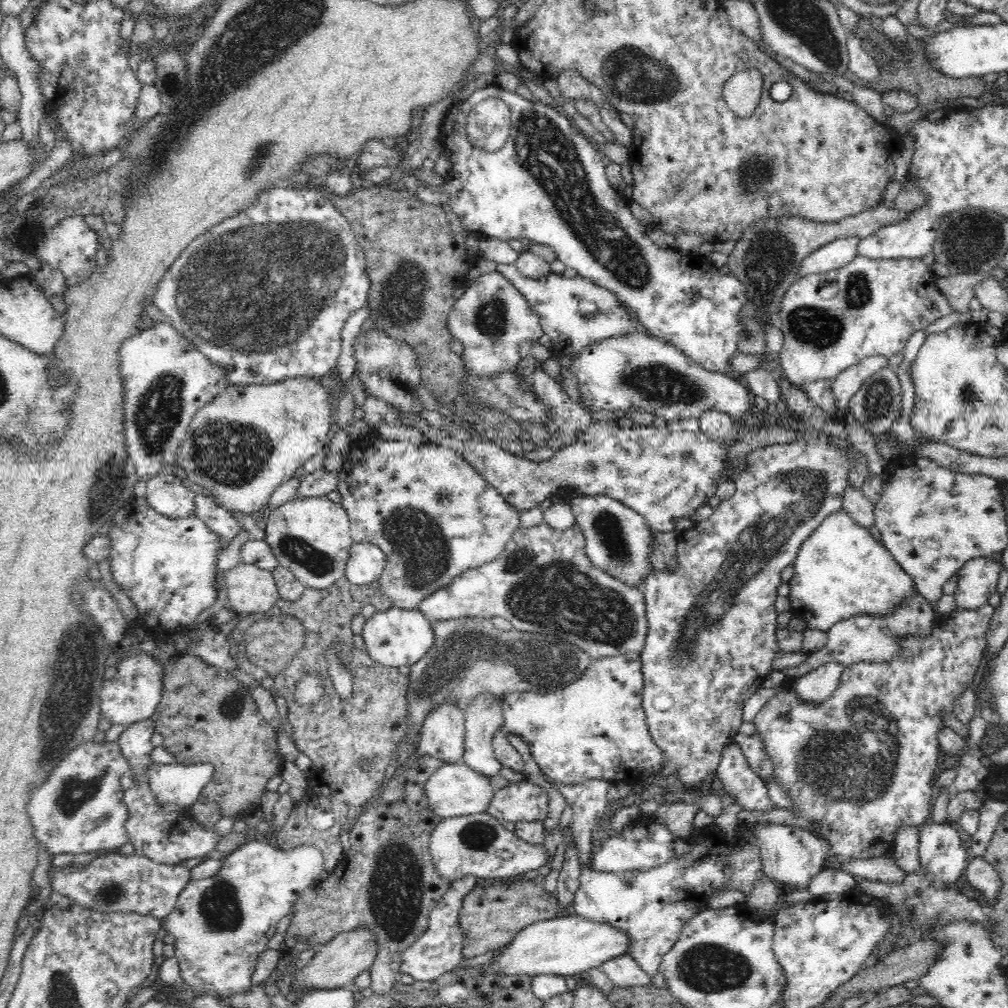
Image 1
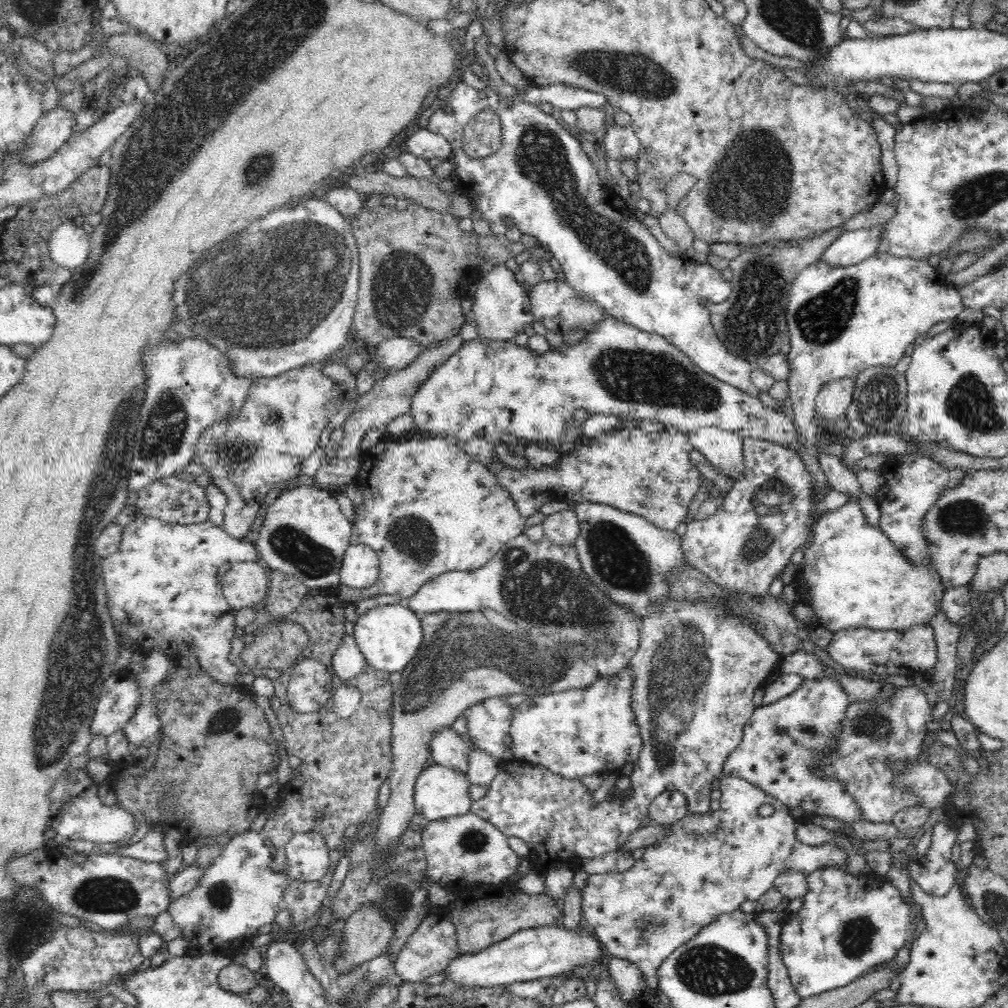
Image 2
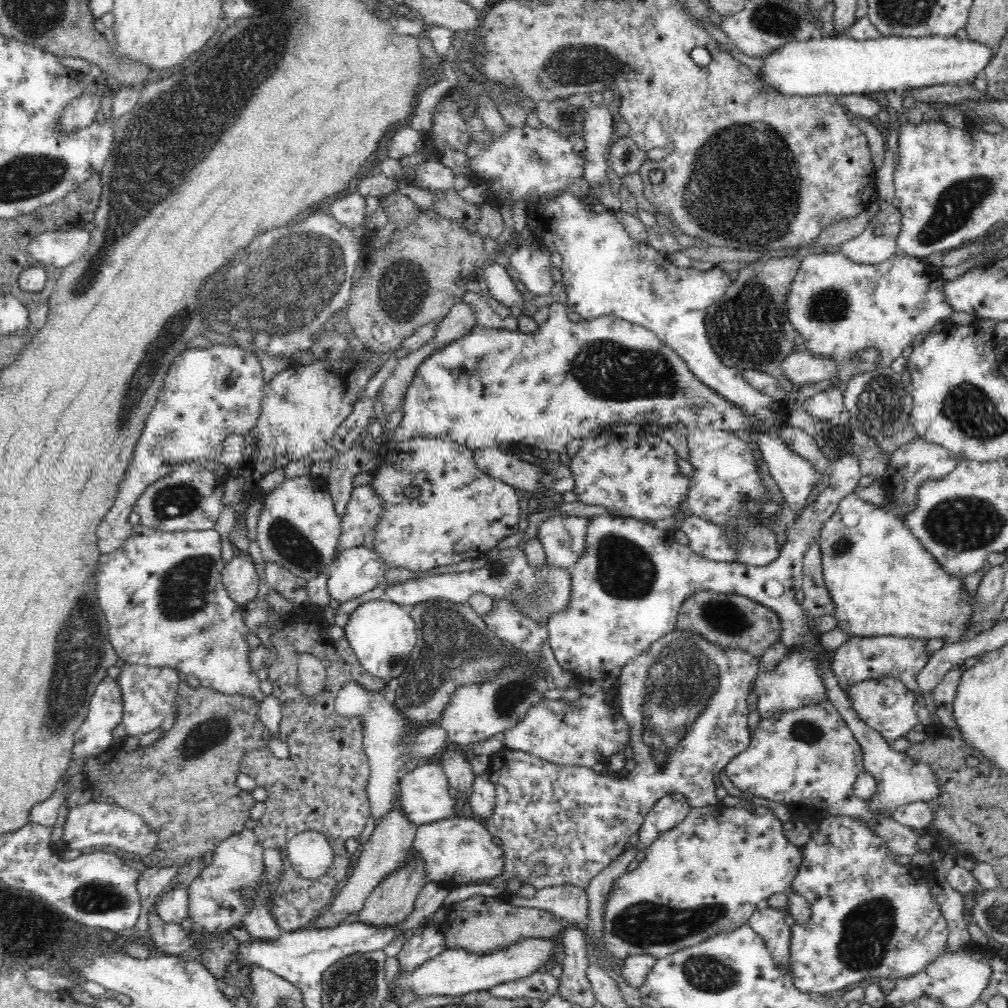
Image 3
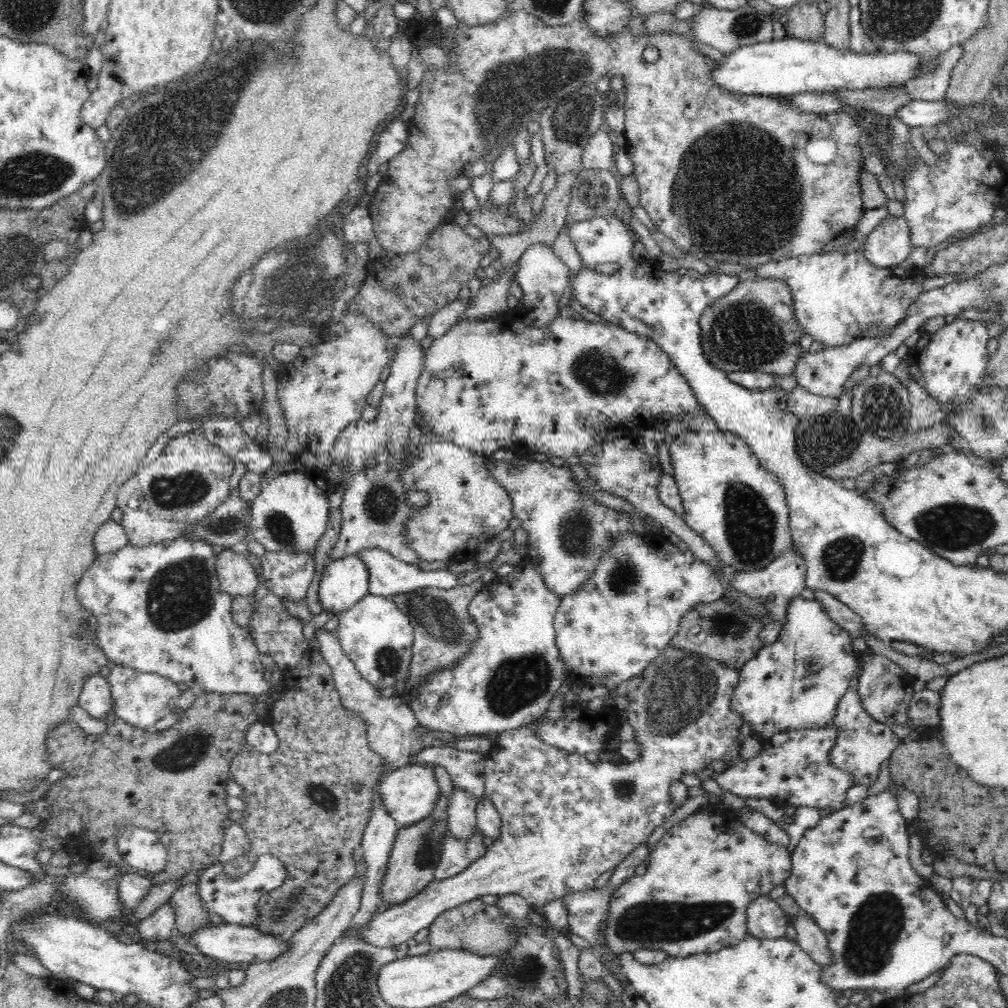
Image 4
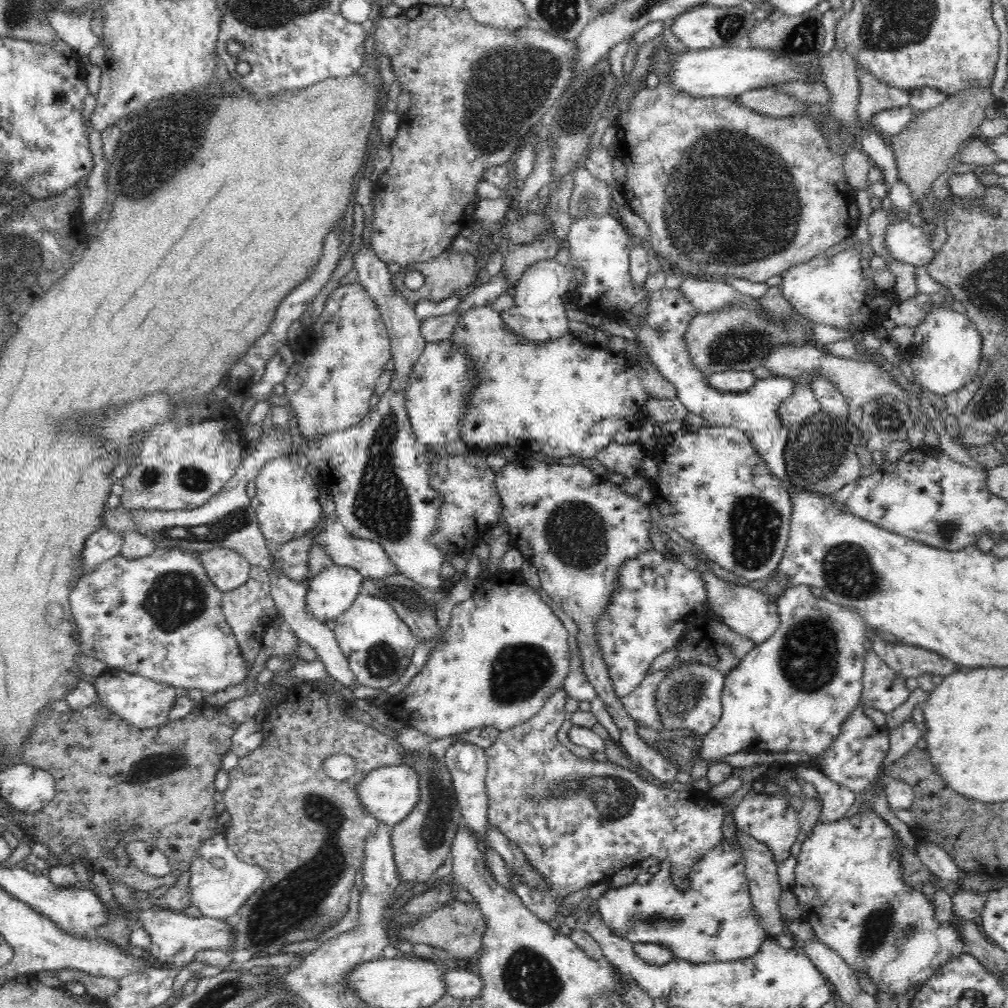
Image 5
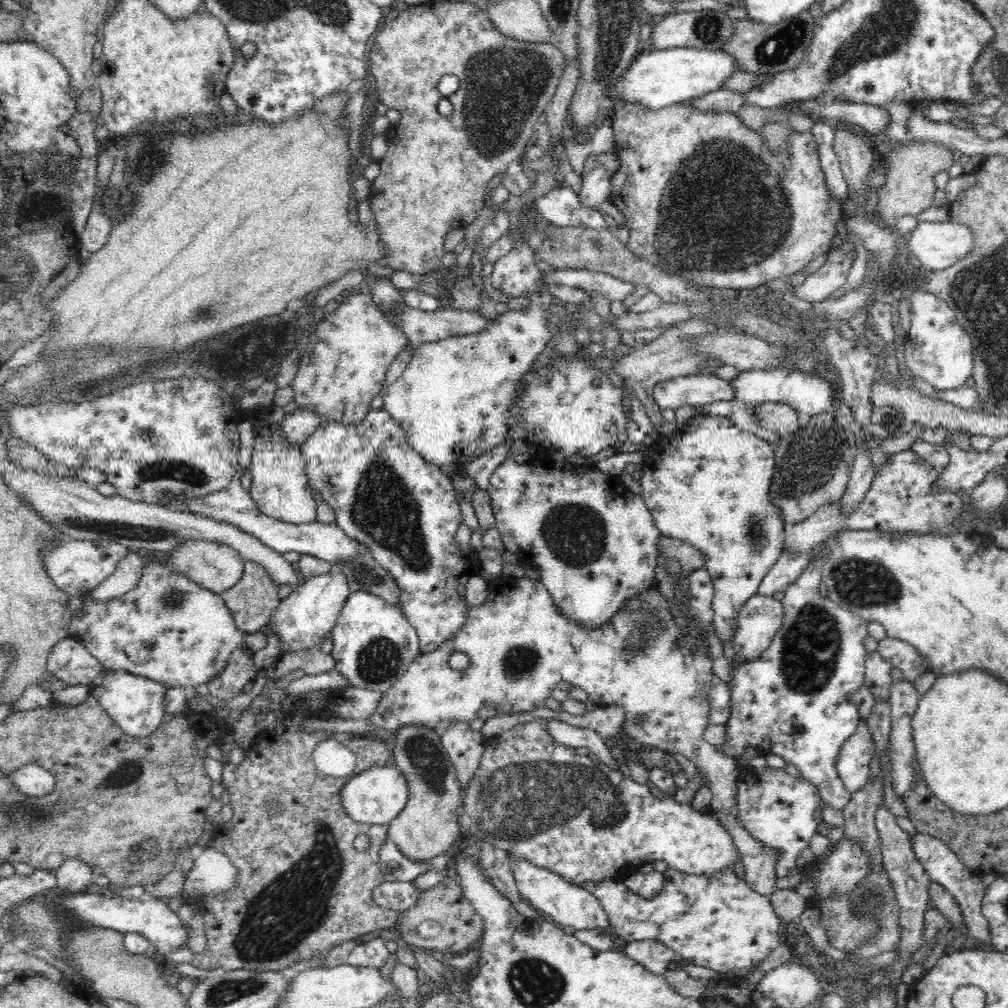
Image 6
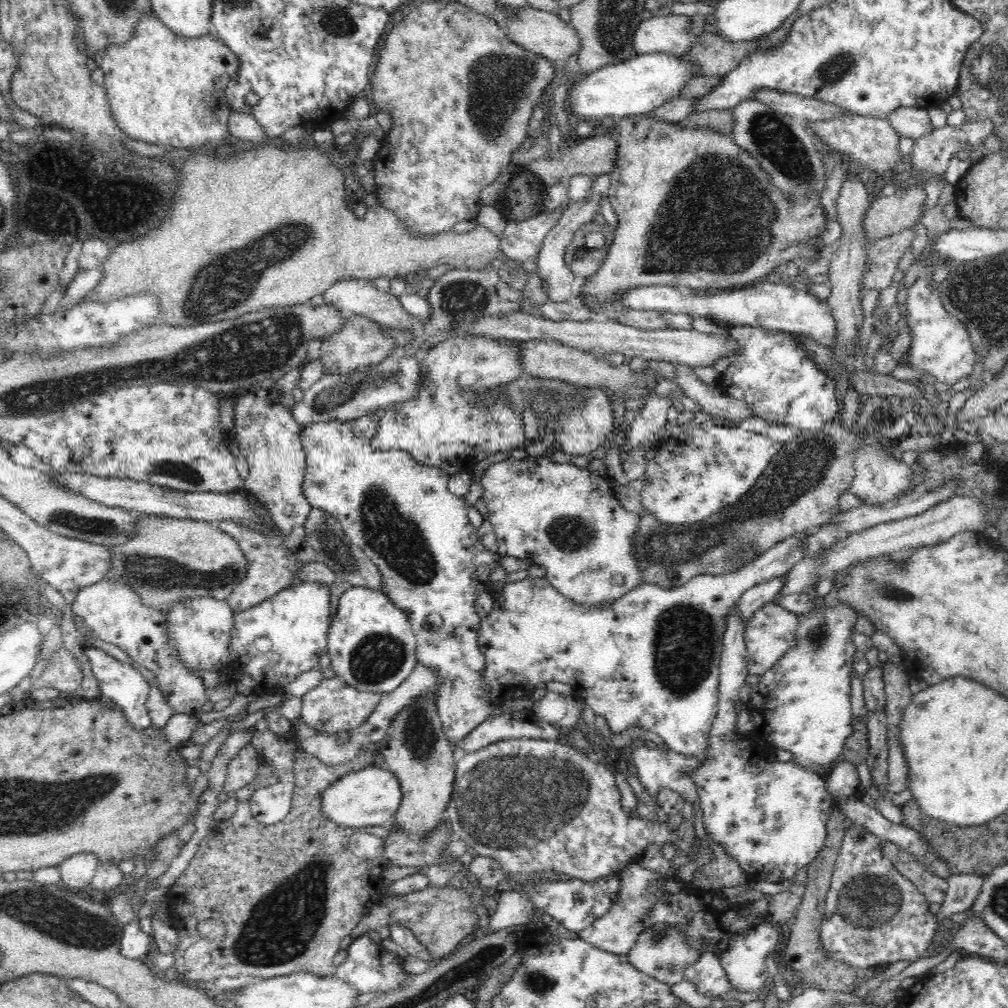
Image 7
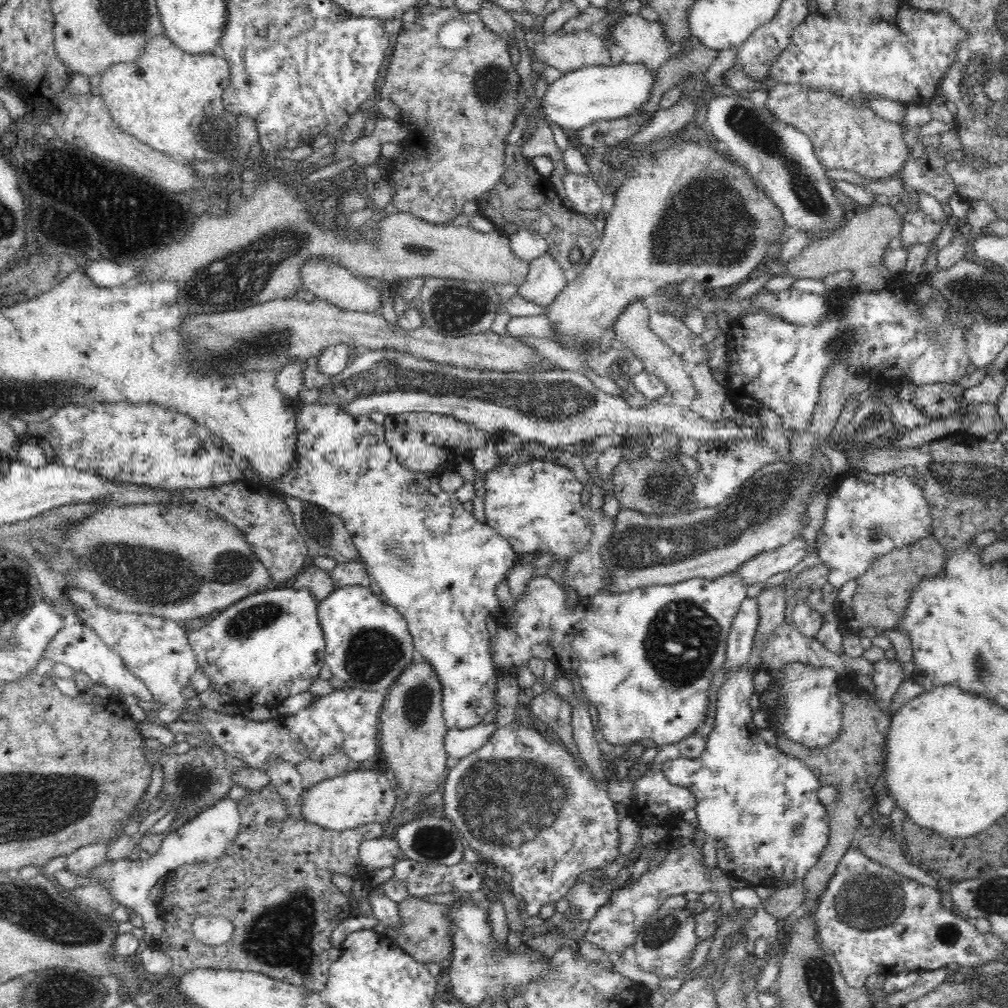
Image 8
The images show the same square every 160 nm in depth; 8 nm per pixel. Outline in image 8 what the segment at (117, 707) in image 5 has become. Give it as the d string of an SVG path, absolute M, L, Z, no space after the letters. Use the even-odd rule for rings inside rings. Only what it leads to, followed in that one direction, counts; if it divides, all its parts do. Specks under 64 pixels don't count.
M77 622L74 626L63 627L52 638L50 644L47 646L47 652L50 659L56 663L69 666L73 672L84 673L90 677L94 682L100 685L108 686L112 690L117 688L121 691L120 697L128 701L142 700L154 701L154 695L150 689L140 679L136 679L122 661L122 658L112 650L106 643L104 643L92 628Z

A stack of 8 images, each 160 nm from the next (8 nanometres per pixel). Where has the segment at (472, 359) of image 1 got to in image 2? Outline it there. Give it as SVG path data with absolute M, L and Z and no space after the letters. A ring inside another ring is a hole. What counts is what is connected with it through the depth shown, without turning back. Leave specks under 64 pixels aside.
M506 263L496 265L493 270L480 275L478 288L473 296L472 310L465 317L465 324L477 324L478 337L482 341L514 341L518 332L524 332L526 324L531 324L535 316L531 311L528 290L520 284L518 274L514 274Z

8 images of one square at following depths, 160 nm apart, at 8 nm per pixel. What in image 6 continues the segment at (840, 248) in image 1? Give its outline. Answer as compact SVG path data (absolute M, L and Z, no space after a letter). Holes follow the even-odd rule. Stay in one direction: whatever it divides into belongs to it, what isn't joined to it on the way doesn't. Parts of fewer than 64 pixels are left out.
M919 220L904 247L904 250L930 271L950 268L962 261L973 249L974 233L970 227L950 220Z

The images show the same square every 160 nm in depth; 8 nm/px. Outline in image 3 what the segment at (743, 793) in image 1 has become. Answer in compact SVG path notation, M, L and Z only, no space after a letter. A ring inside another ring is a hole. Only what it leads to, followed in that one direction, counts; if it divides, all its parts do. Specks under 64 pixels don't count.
M742 800L742 806L726 807L715 818L712 815L712 808L691 807L691 811L674 828L662 833L658 840L654 840L645 850L645 859L640 862L636 870L625 873L616 880L614 888L610 890L610 898L606 902L606 912L604 912L604 940L605 946L610 953L610 957L622 961L635 954L650 954L657 959L664 958L669 954L674 954L678 950L690 948L700 942L722 934L734 932L736 928L746 923L751 914L758 906L760 900L770 898L773 894L786 891L790 888L794 878L798 876L798 868L802 862L802 851L800 846L791 843L783 833L783 822L769 809L764 815L754 813L753 803Z

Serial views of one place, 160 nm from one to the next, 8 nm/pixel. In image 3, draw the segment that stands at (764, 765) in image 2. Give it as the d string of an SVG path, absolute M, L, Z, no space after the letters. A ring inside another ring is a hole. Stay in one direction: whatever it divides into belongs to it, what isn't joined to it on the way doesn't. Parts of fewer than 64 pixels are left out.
M828 699L798 710L778 712L770 718L761 718L759 723L757 729L751 730L748 748L724 768L736 788L790 806L796 810L796 816L810 816L814 820L851 816L852 820L866 821L895 855L912 856L919 851L915 828L893 818L875 816L867 809L865 799L853 793L858 774L865 770L863 750Z

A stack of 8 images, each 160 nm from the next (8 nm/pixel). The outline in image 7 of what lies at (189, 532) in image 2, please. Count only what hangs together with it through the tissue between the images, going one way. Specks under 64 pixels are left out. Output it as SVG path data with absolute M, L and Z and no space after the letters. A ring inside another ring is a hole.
M203 596L203 598L186 598L183 602L173 603L173 606L164 611L167 617L168 633L171 638L172 649L175 651L175 658L181 659L181 662L190 668L193 672L204 671L218 671L223 667L227 667L230 664L230 632L234 628L234 612L228 605L227 601L216 600L212 596Z

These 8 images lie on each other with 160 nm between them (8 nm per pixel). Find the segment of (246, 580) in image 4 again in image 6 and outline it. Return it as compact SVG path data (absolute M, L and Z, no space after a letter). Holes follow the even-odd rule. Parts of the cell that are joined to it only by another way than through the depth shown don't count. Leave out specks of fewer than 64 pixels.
M200 539L181 542L175 549L169 550L158 558L158 562L167 564L167 567L178 574L185 574L192 582L215 594L222 595L226 590L240 582L245 571L244 559L234 548Z

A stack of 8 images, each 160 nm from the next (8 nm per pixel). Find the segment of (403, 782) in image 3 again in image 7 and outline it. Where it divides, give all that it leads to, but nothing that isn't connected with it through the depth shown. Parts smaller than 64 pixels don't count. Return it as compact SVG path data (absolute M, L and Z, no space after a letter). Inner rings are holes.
M375 764L358 772L343 771L338 780L322 791L321 811L340 826L370 830L373 826L388 826L401 805L402 795L400 781L394 773L382 764Z

